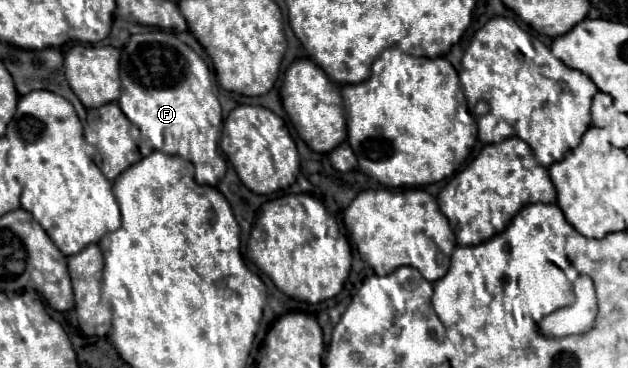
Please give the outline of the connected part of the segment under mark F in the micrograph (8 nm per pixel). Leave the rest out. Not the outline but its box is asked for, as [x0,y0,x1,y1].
[118,30,226,186]

